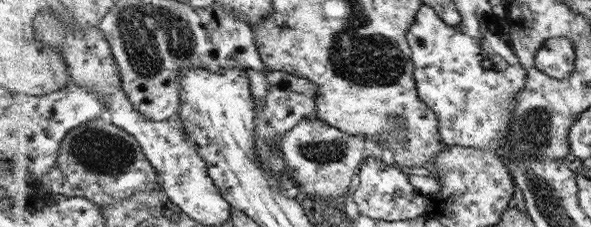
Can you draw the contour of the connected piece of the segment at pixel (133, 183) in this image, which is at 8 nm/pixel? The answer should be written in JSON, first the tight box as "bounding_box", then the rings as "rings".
{"bounding_box":[37,118,160,207],"rings":[[[102,118],[77,126],[62,141],[57,163],[37,188],[69,198],[86,197],[102,207],[119,205],[136,193],[155,191],[160,187],[160,174],[140,145],[132,133]]]}

